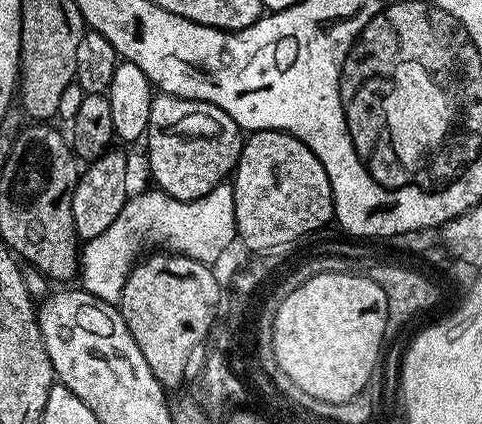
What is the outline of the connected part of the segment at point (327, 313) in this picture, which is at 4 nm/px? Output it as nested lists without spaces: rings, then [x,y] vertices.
[[[322,273],[317,277],[310,279],[308,282],[294,290],[286,301],[277,310],[277,317],[274,318],[273,324],[273,348],[274,358],[281,370],[286,372],[287,377],[294,382],[299,389],[313,395],[314,398],[326,403],[344,403],[348,399],[354,398],[359,391],[369,387],[368,379],[376,372],[376,363],[380,360],[380,347],[384,344],[384,331],[390,328],[388,318],[388,303],[386,294],[380,284],[376,284],[370,278],[362,278],[354,273]]]

